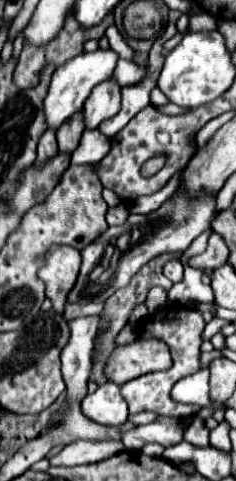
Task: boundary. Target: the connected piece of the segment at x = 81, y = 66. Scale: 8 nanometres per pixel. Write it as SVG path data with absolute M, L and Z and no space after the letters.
M98 49L94 53L82 53L82 55L74 57L74 59L70 59L68 63L64 63L62 67L58 67L52 73L50 89L48 89L48 95L44 99L44 119L46 119L48 129L58 129L68 117L72 117L76 111L80 111L84 101L88 99L90 91L98 83L102 83L104 79L112 77L116 61L118 61L118 55L112 49L108 49L108 51Z

